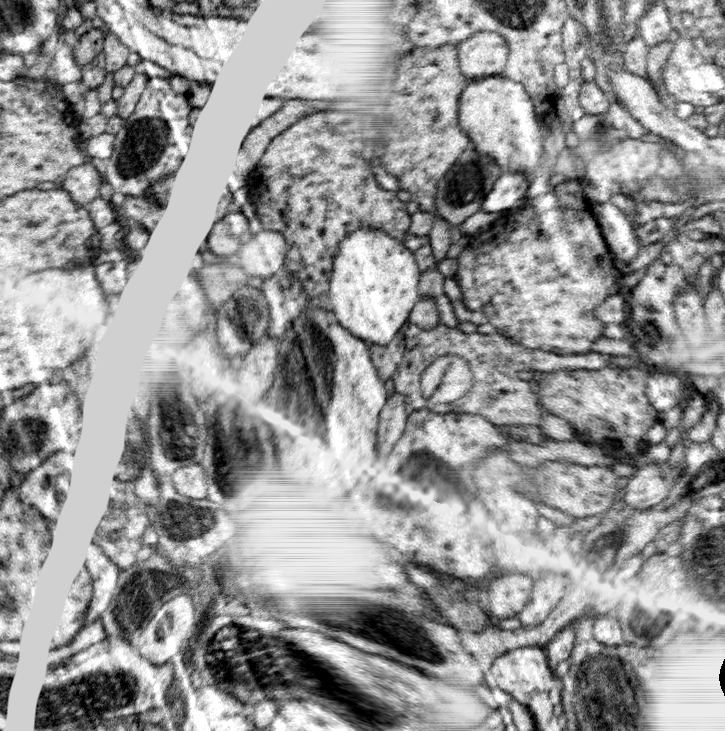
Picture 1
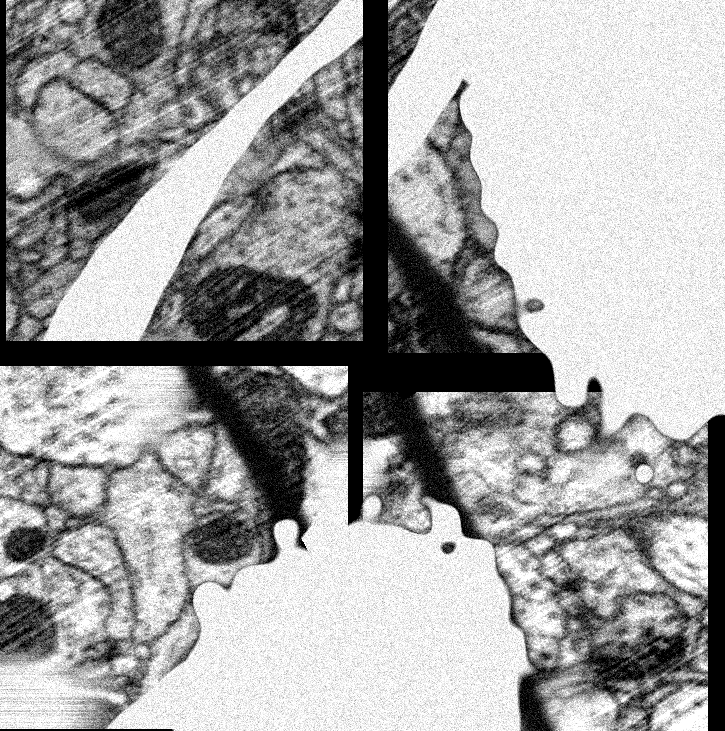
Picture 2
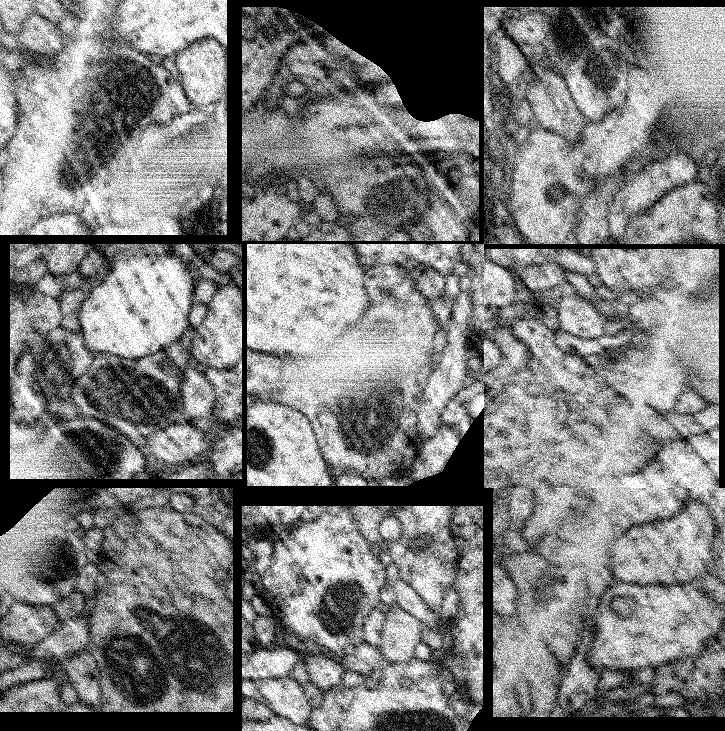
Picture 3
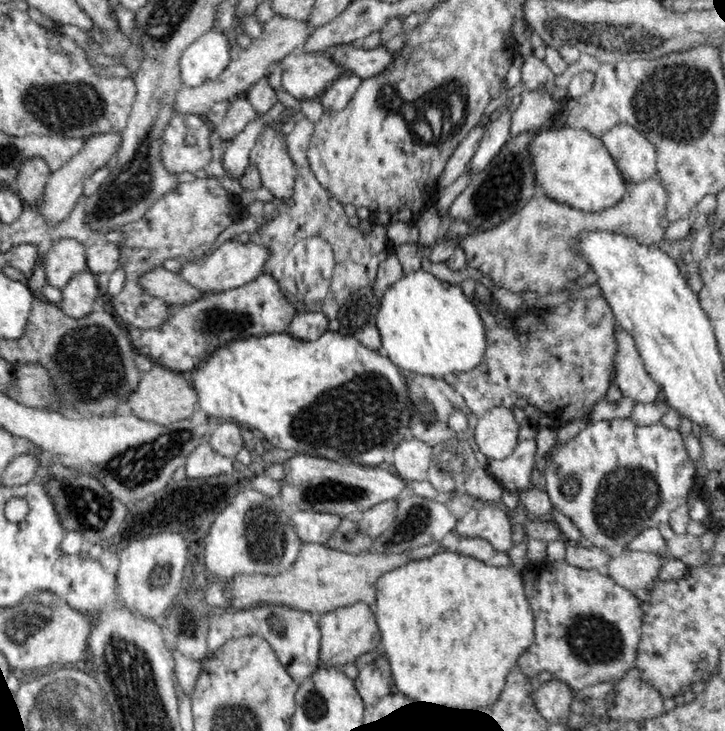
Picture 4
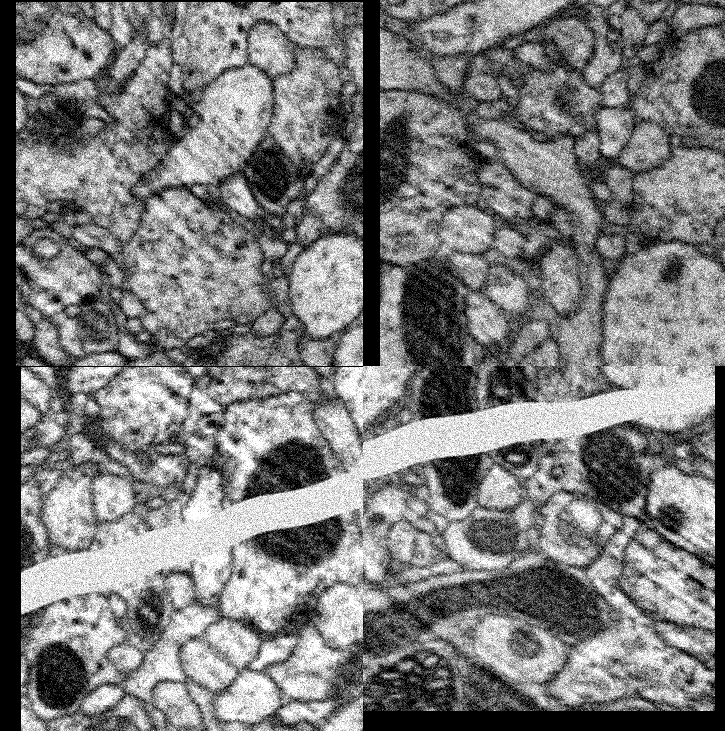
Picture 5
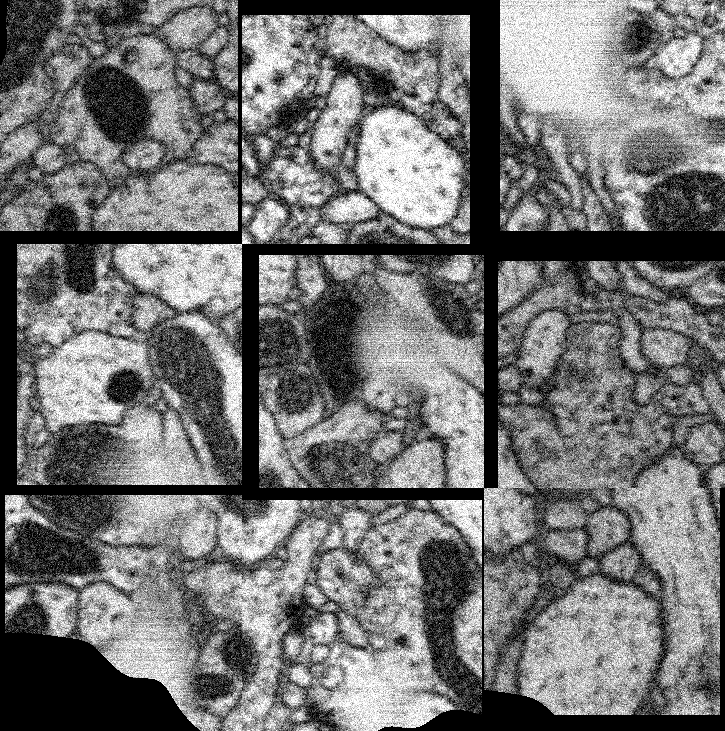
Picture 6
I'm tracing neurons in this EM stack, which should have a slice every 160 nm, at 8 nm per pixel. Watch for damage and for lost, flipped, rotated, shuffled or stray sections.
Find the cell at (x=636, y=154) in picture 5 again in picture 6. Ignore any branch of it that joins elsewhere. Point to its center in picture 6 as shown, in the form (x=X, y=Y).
(x=183, y=31)

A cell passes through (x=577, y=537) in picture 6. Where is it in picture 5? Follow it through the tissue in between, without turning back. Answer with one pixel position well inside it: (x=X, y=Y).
(x=241, y=645)

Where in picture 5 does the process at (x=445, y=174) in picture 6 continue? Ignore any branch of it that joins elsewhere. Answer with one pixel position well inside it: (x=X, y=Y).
(x=333, y=280)

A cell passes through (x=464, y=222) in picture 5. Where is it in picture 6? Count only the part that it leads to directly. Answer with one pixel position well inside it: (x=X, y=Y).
(x=343, y=107)

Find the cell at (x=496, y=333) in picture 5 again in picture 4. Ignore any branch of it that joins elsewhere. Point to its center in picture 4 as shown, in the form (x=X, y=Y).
(x=412, y=458)

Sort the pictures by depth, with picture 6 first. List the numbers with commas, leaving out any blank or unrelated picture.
6, 3, 2, 4, 1, 5

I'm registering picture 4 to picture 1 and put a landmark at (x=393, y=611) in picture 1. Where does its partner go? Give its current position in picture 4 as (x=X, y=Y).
(x=99, y=390)

